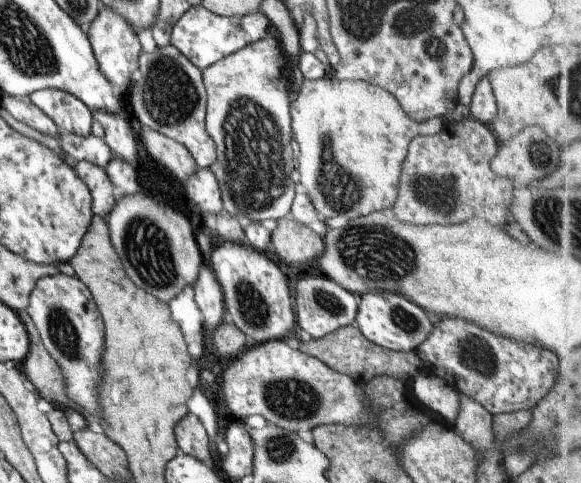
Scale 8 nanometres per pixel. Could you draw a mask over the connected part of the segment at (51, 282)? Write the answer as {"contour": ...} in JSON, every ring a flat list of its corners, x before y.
{"contour":[[58,272,54,276,43,276,36,281,31,290,30,302,25,311,34,321,49,355,55,360,55,363,58,363,63,383,67,388,67,398,71,400,71,403,79,404,83,411,88,411,93,415,101,415,97,384,103,377,101,358,105,352,105,326,90,289,75,274,70,276]]}

